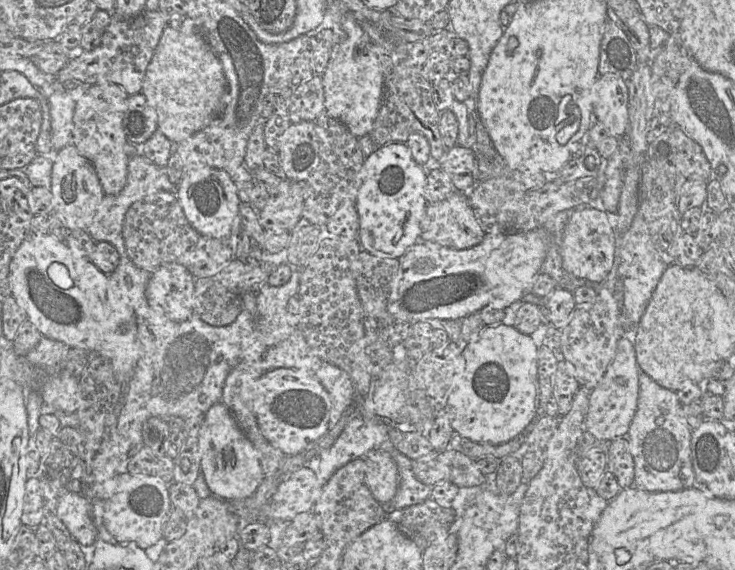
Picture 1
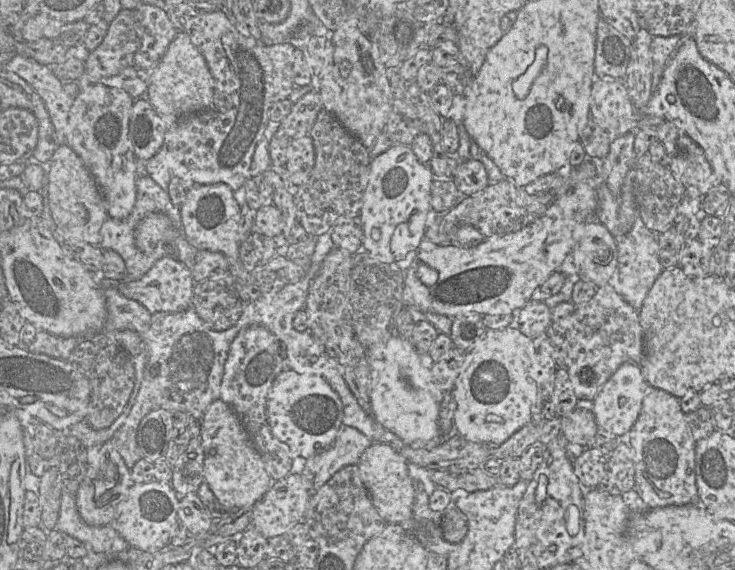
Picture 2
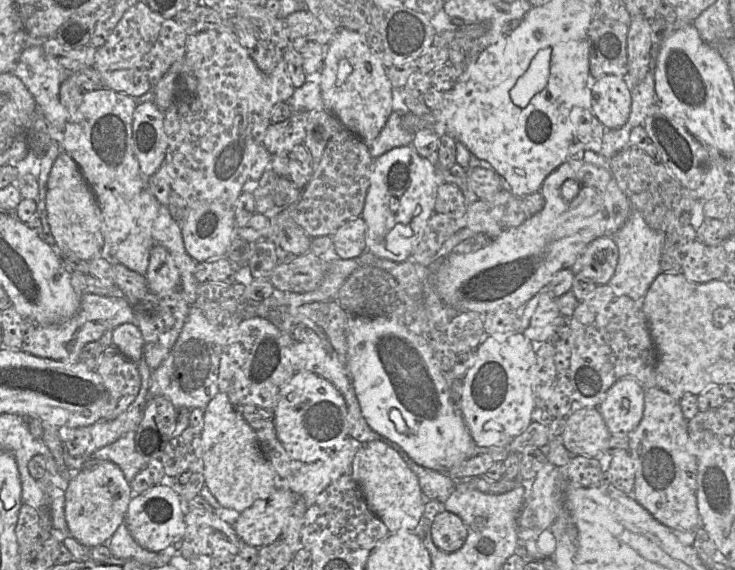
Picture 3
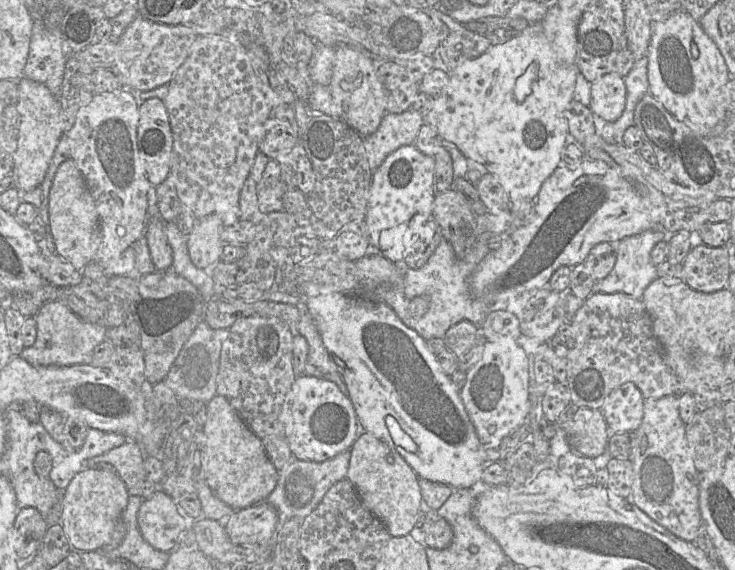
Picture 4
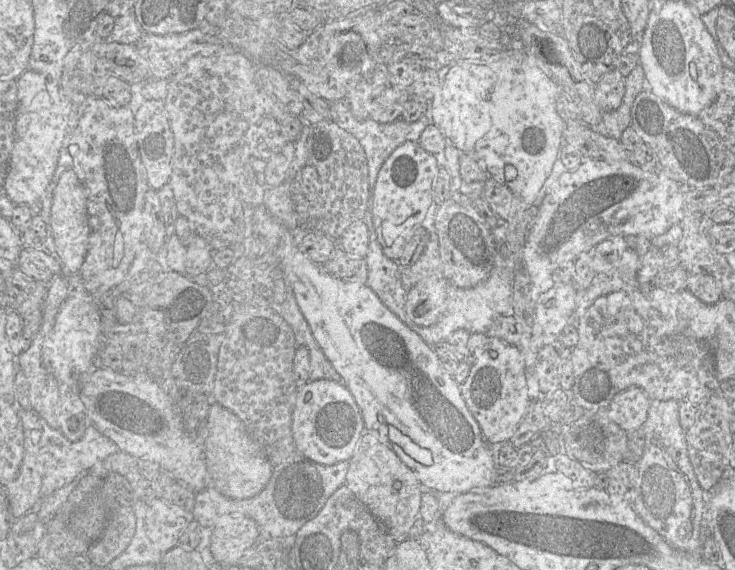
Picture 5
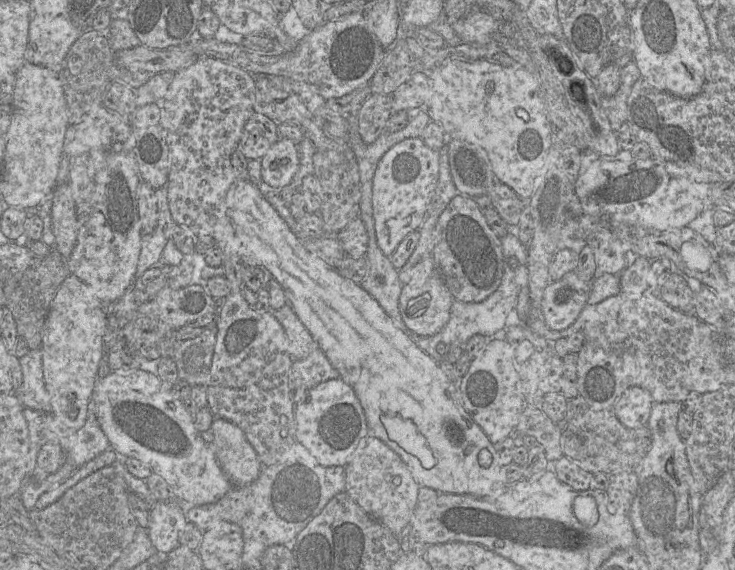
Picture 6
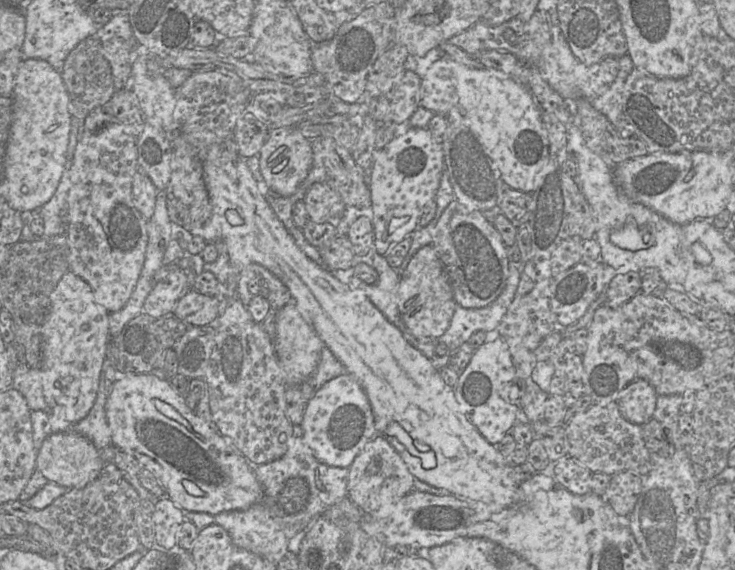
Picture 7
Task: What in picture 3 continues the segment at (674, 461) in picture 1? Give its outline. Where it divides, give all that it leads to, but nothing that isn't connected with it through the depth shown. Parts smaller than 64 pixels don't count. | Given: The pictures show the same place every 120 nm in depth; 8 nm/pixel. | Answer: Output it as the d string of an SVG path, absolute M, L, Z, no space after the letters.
M659 387L645 389L643 417L638 426L628 434L630 453L635 466L633 498L657 521L673 531L695 531L701 526L697 506L697 457L693 453L680 402Z

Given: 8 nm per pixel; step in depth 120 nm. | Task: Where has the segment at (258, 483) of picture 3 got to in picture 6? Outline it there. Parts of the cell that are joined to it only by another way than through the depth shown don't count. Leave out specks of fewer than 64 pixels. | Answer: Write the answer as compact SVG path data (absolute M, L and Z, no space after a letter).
M219 417L214 418L210 429L214 435L212 446L216 459L230 482L234 486L242 486L257 479L263 466L243 431L232 422Z

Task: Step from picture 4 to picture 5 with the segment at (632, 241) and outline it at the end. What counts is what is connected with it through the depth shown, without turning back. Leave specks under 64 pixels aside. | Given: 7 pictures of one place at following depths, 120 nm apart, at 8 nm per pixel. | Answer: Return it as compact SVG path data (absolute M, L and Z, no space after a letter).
M628 247L617 265L606 273L596 274L591 285L585 290L578 290L578 300L570 324L578 328L580 318L594 301L604 295L618 291L636 291L643 287L637 280L640 256L636 250Z

